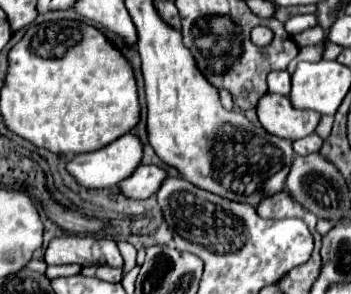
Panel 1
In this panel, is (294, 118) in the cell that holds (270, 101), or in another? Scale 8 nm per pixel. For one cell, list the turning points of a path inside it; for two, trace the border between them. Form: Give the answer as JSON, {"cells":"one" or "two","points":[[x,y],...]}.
{"cells":"one","points":[[275,120]]}

